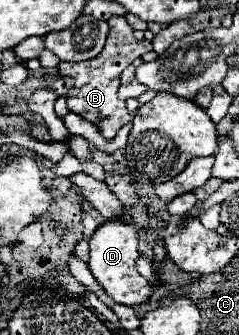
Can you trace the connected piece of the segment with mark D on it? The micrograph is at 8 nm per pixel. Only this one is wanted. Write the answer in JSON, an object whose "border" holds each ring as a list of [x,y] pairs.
{"border":[[[107,221],[105,225],[101,225],[91,241],[89,241],[89,269],[93,273],[93,277],[103,285],[103,289],[107,291],[107,295],[121,303],[121,305],[129,305],[129,307],[137,307],[143,305],[151,299],[153,295],[153,287],[151,283],[139,275],[135,261],[139,259],[139,251],[137,251],[137,229],[131,223],[125,221]]]}

